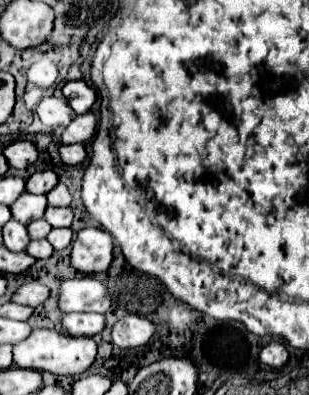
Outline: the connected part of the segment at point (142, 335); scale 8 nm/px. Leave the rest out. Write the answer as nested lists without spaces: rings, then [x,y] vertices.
[[[127,314],[125,318],[121,318],[111,332],[113,344],[119,348],[137,348],[137,346],[145,346],[155,334],[155,324],[151,320],[147,320],[145,316],[137,316],[137,314]]]

